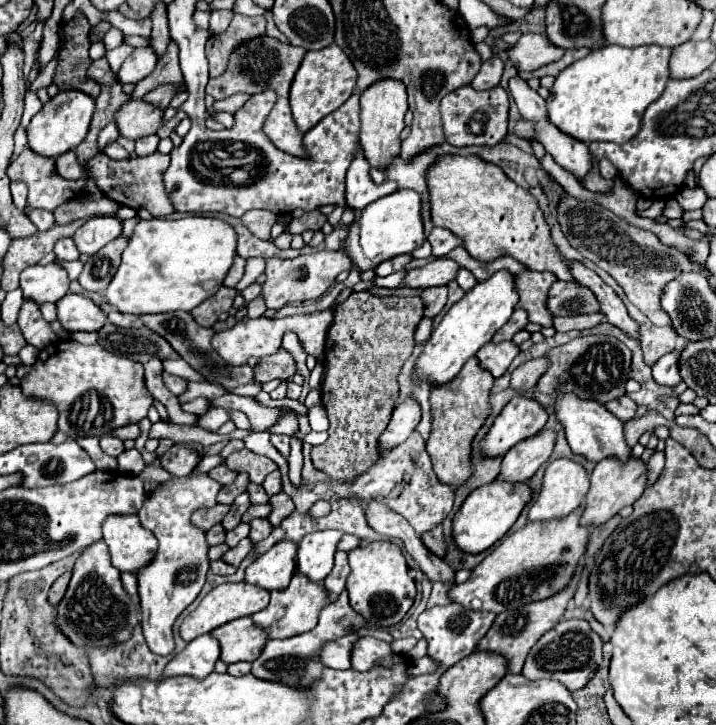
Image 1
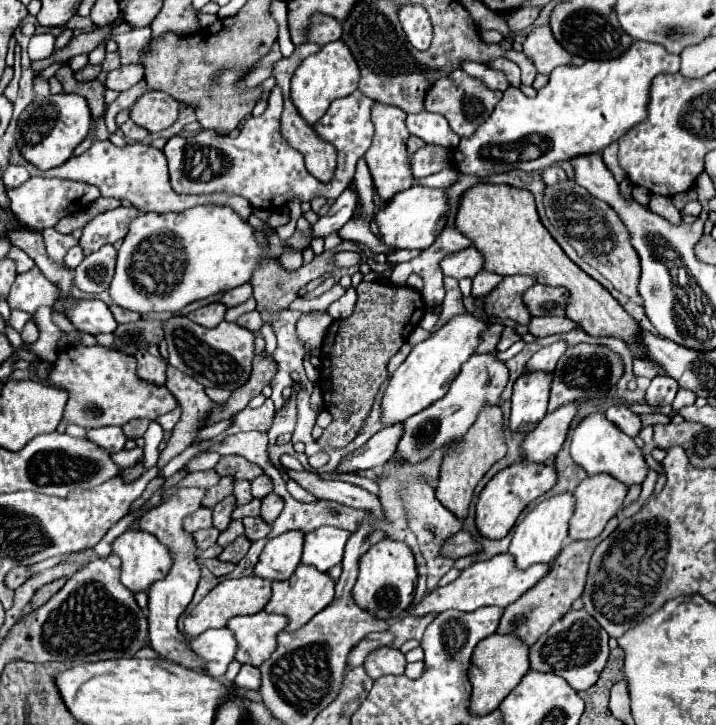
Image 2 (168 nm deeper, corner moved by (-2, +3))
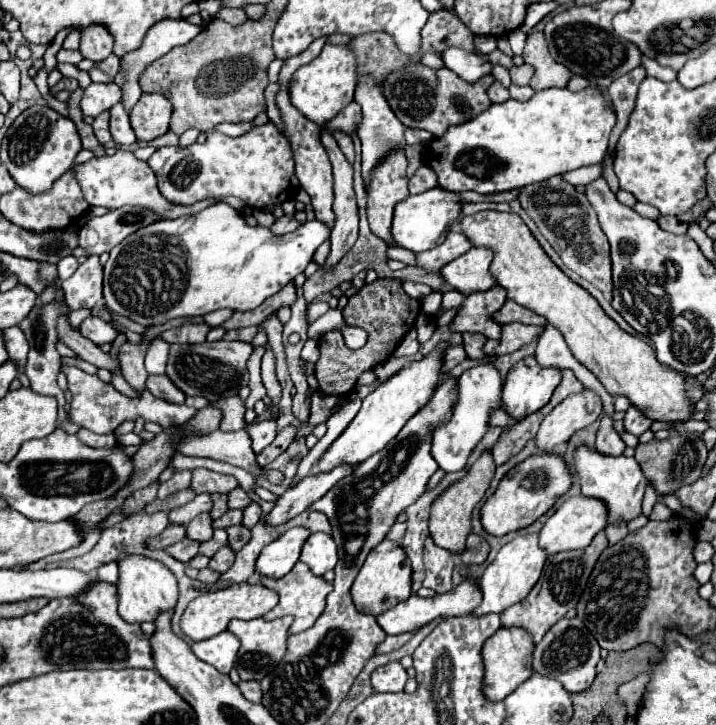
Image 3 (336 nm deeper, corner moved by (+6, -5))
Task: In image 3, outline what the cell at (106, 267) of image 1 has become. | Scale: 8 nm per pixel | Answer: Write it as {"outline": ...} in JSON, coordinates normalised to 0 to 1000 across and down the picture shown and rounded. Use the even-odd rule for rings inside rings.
{"outline":[[[124,353],[108,370],[108,375],[99,383],[85,386],[82,394],[88,400],[94,422],[99,422],[99,428],[108,428],[108,425],[130,425],[144,411],[141,389],[144,370],[138,364],[138,353]]]}

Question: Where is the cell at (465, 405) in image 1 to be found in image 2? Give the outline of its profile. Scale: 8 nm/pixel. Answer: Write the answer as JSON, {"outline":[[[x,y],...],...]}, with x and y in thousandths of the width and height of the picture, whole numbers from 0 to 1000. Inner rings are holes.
{"outline":[[[680,557],[672,563],[663,585],[652,593],[649,601],[644,601],[641,607],[630,610],[624,618],[627,623],[622,626],[619,637],[616,637],[616,648],[613,648],[613,668],[610,668],[610,690],[627,701],[633,709],[638,709],[641,714],[652,712],[652,701],[661,684],[661,676],[666,670],[666,665],[677,657],[677,651],[705,629],[708,615],[703,610],[703,571],[697,560]]]}

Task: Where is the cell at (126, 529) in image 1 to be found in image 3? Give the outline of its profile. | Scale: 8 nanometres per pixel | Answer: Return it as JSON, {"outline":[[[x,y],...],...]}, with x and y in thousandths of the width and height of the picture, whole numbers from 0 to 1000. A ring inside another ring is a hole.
{"outline":[[[172,767],[166,772],[166,847],[175,858],[197,861],[197,858],[216,858],[225,844],[242,841],[250,825],[247,800],[239,792],[233,781],[228,781],[219,772],[211,770],[194,770],[194,767]]]}

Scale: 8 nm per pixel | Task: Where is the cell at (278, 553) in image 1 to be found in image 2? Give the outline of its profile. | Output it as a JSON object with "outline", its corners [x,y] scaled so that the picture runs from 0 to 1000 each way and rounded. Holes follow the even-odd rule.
{"outline":[[[418,731],[395,734],[392,739],[378,742],[367,756],[362,775],[356,778],[356,794],[373,800],[406,797],[412,783],[418,781],[420,756],[423,756],[423,734]]]}

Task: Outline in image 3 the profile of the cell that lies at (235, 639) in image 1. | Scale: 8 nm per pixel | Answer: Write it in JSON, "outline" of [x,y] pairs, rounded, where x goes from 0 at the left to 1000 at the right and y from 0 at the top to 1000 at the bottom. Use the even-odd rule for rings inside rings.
{"outline":[[[395,850],[381,858],[373,858],[367,852],[320,858],[320,872],[328,872],[328,877],[337,883],[337,894],[328,910],[328,924],[334,927],[337,938],[365,938],[395,910],[398,897],[401,897],[401,869],[406,858],[409,858],[406,850]]]}

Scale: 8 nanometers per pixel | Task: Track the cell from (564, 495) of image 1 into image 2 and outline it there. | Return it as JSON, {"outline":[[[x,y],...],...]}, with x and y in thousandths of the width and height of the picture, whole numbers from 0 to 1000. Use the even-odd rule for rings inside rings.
{"outline":[[[784,679],[778,684],[770,684],[758,692],[753,692],[722,726],[714,753],[711,753],[711,764],[719,767],[719,775],[725,778],[725,783],[736,783],[742,778],[750,775],[767,775],[772,772],[786,753],[786,745],[792,742],[792,731],[795,731],[795,714],[803,706],[803,684],[800,679]]]}

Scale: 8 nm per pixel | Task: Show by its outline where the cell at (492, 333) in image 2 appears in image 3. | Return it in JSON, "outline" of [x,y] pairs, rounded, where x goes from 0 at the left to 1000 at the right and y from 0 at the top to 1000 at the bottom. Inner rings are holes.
{"outline":[[[635,477],[635,480],[622,483],[622,488],[619,488],[619,494],[616,494],[616,513],[619,513],[619,516],[627,513],[633,505],[638,505],[638,502],[647,499],[647,497],[649,497],[649,483],[647,483],[647,477]]]}

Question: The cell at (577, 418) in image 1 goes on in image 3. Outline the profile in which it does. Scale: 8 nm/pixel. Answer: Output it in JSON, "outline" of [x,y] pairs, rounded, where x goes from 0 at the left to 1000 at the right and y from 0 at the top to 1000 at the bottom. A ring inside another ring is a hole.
{"outline":[[[809,615],[803,623],[803,640],[806,640],[806,654],[811,659],[811,679],[820,687],[834,687],[845,692],[848,698],[848,723],[867,723],[867,720],[881,720],[895,709],[895,692],[901,681],[904,662],[887,637],[887,632],[876,629],[859,629],[859,632],[845,632],[834,621],[825,621],[820,615]]]}

